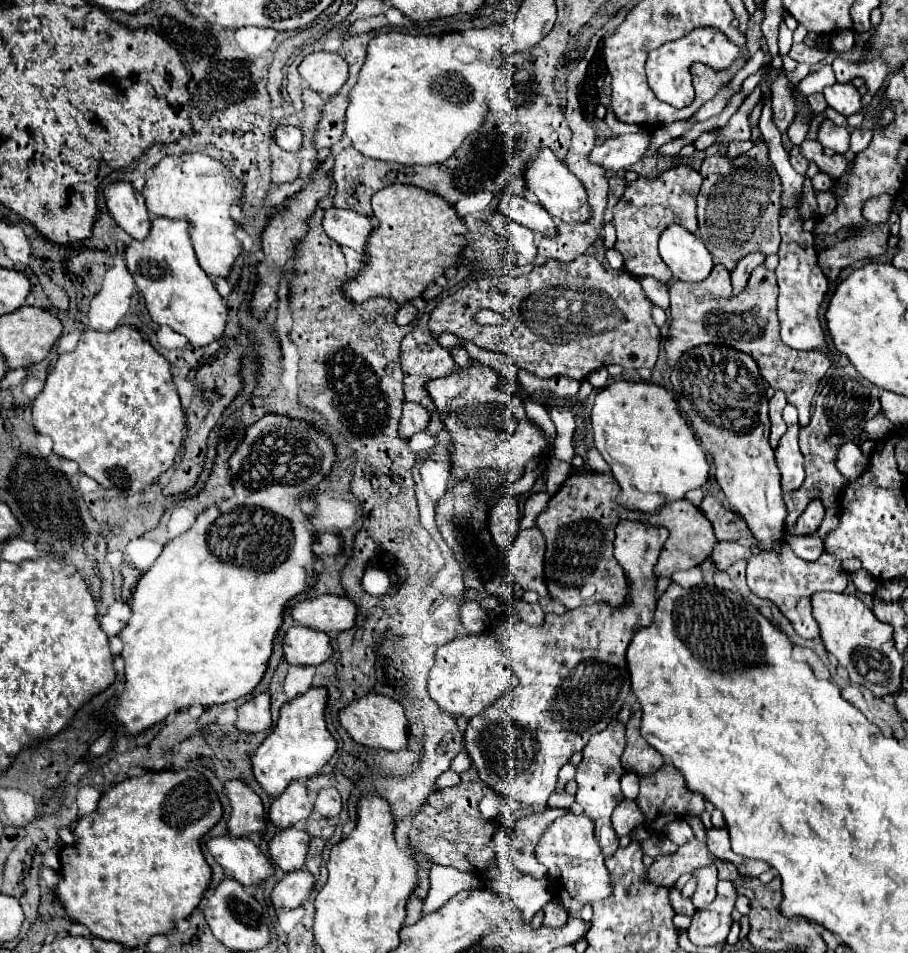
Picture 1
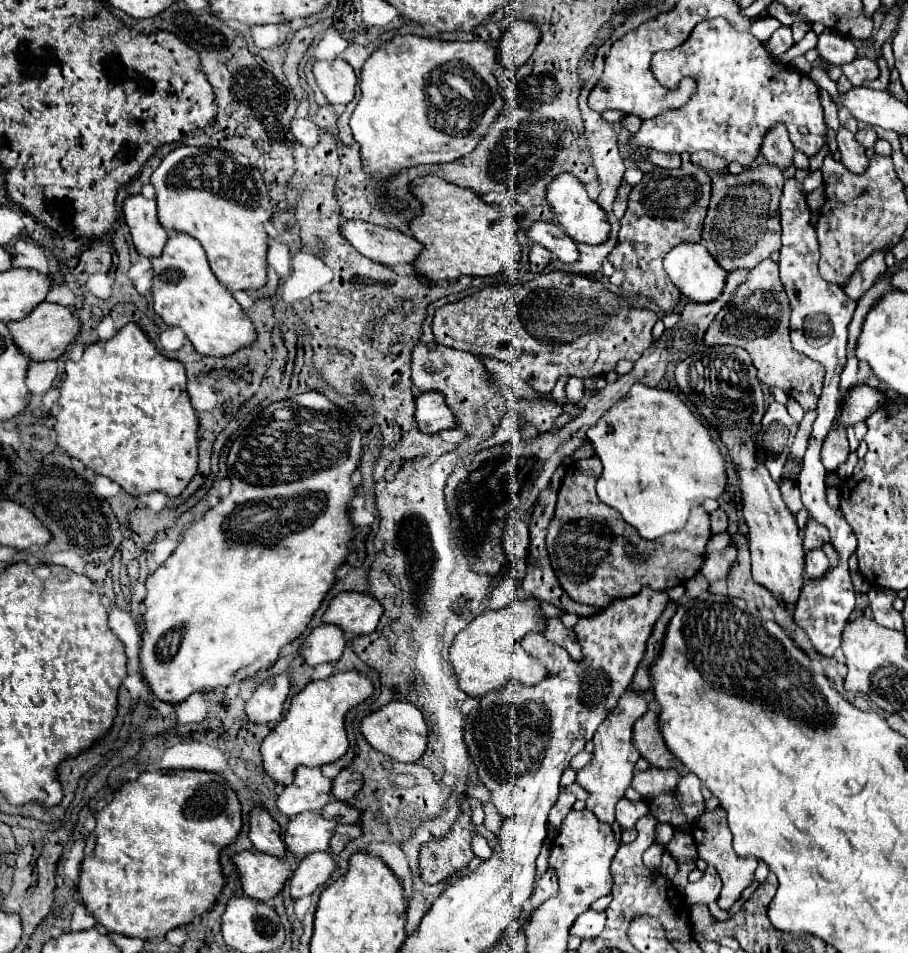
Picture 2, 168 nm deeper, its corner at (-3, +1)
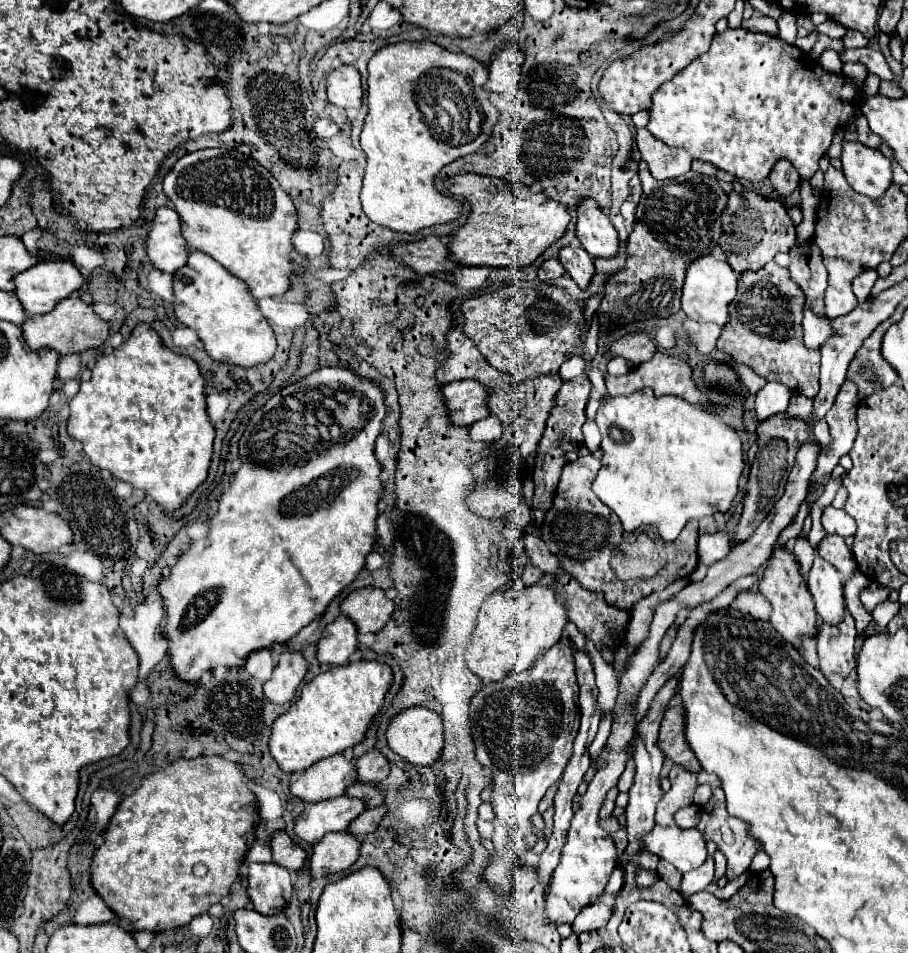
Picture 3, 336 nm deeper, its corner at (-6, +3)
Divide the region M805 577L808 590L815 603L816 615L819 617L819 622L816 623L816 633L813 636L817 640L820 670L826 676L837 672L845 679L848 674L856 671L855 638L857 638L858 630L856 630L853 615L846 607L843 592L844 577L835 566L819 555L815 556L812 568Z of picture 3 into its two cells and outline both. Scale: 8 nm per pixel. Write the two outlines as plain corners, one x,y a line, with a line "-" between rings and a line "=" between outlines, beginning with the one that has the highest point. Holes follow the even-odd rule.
816,555
812,568
805,577
819,620
839,623
846,607
842,574
830,562
=
844,607
843,618
839,623
831,624
822,620
816,623
816,633
813,636
817,640
823,675
837,672
845,679
848,674
856,671
857,635
855,619
847,607

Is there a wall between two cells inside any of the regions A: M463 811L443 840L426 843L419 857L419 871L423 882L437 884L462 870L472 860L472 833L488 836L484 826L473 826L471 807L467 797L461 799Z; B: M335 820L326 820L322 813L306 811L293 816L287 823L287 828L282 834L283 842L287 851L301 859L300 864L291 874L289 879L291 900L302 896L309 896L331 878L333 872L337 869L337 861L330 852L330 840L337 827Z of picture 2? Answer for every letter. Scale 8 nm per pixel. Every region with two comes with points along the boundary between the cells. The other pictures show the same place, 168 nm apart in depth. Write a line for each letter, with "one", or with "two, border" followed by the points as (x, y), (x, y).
A: one
B: two, border (329, 849), (311, 851), (301, 859)

